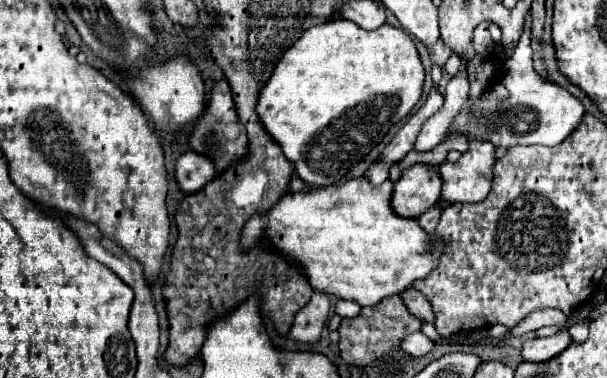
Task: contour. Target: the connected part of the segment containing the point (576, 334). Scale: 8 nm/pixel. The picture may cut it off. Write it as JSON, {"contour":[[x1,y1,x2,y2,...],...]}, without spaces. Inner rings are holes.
{"contour":[[578,323,570,327,572,343,584,343,588,339,588,323]]}

